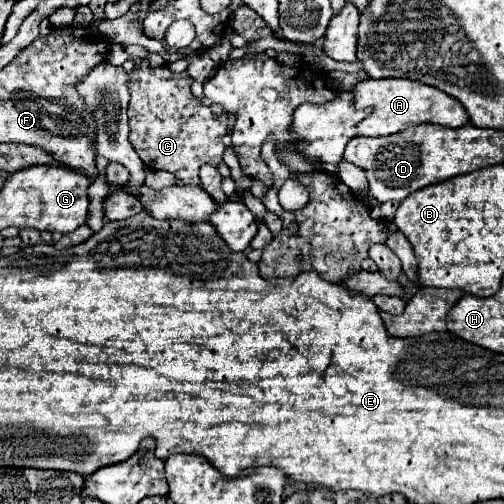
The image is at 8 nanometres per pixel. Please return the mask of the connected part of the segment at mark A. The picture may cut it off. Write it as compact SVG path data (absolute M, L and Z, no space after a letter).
M406 78L366 80L360 82L352 92L354 92L356 108L374 108L374 112L358 124L360 136L368 136L368 138L390 136L418 124L438 124L446 128L456 128L456 126L466 126L470 122L464 106L456 98L422 82L414 82Z

